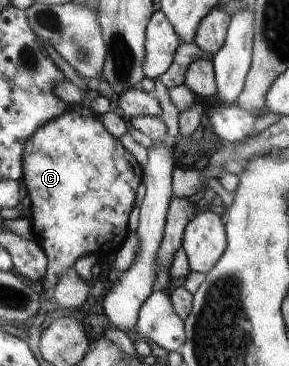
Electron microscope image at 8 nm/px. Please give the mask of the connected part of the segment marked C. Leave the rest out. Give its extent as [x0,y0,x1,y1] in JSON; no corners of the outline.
[21,101,142,290]

